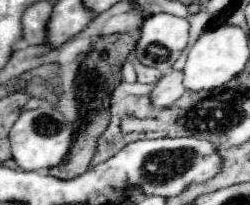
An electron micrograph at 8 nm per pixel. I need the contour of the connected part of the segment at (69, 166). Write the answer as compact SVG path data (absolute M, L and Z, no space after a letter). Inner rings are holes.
M139 31L133 33L117 33L117 35L103 35L97 41L97 47L93 51L89 51L79 67L77 79L75 79L75 89L77 89L77 101L79 101L79 121L77 121L77 129L73 133L73 145L71 145L71 153L67 153L65 161L59 167L53 167L49 173L59 177L59 179L71 179L77 177L81 173L87 171L95 147L97 147L97 139L101 137L101 133L109 127L109 107L111 107L111 95L113 89L119 85L117 73L121 71L123 63L127 61L127 57L133 53L133 47L139 41Z

